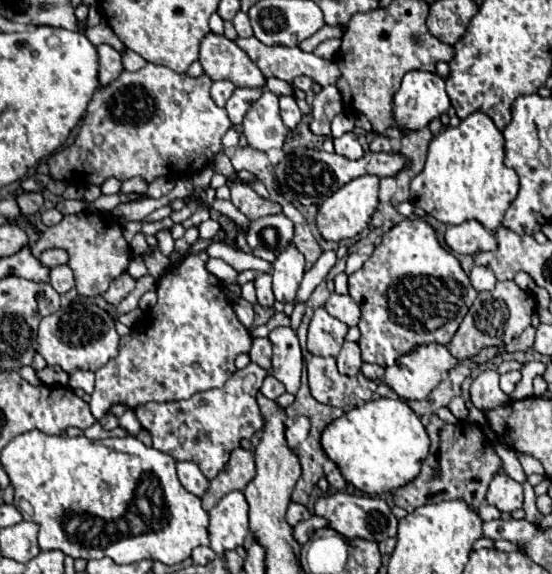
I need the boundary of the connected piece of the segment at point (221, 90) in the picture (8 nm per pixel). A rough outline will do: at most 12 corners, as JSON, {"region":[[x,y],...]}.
{"region":[[215,81],[211,97],[221,107],[235,91],[229,81]]}

